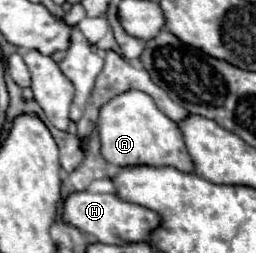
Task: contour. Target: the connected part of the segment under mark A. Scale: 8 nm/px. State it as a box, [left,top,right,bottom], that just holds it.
[85,89,193,191]

